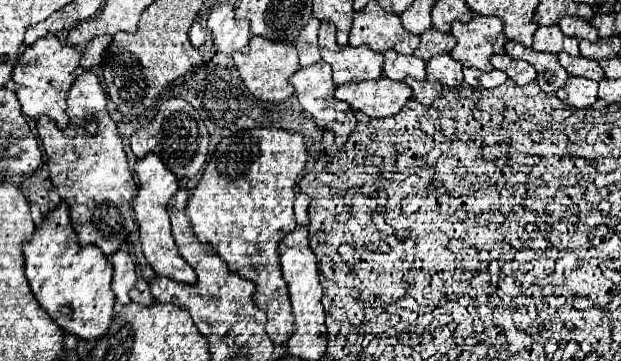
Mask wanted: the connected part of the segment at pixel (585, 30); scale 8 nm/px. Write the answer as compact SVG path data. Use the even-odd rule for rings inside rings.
M566 16L558 22L558 26L562 28L562 32L566 36L574 36L578 40L590 40L590 42L596 42L598 40L598 30L586 22L584 18L576 18L576 16Z

